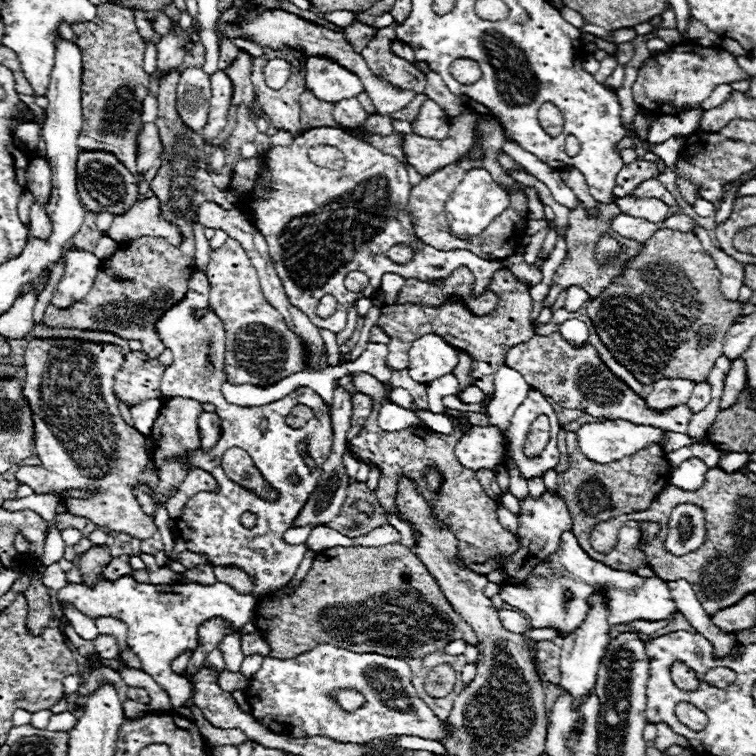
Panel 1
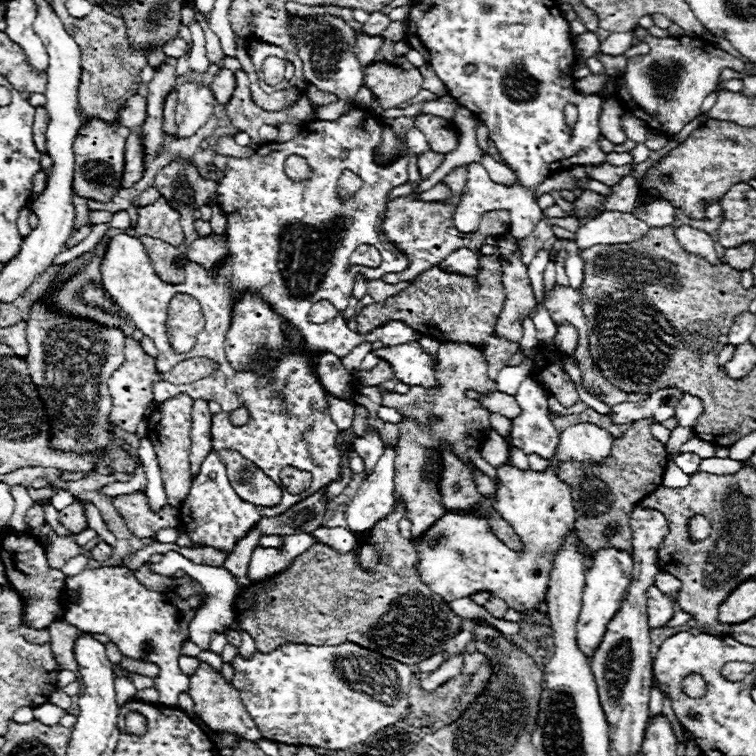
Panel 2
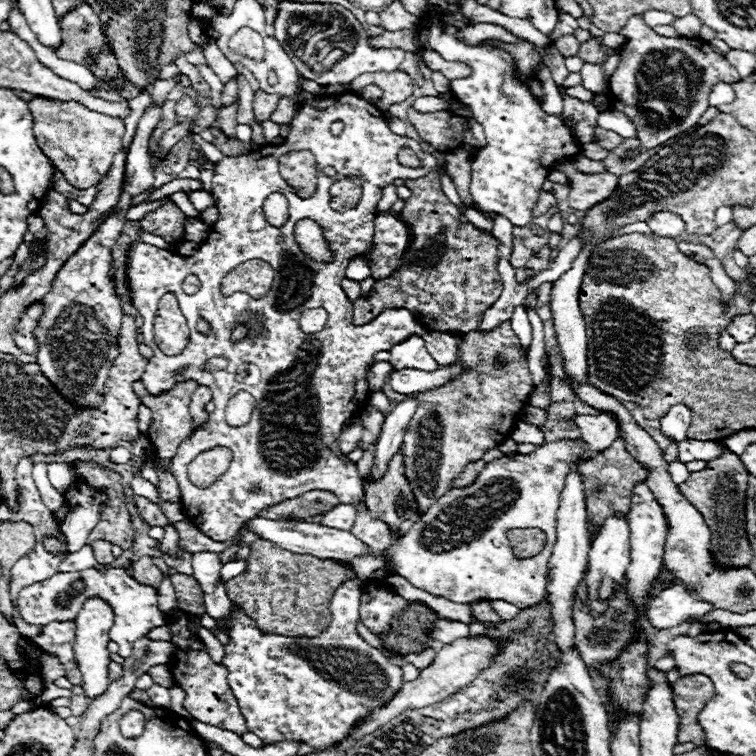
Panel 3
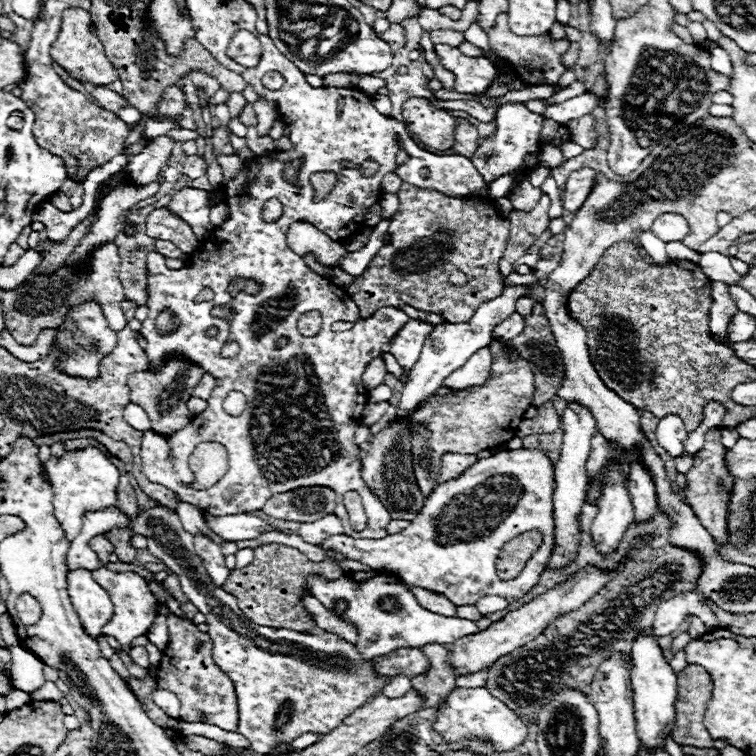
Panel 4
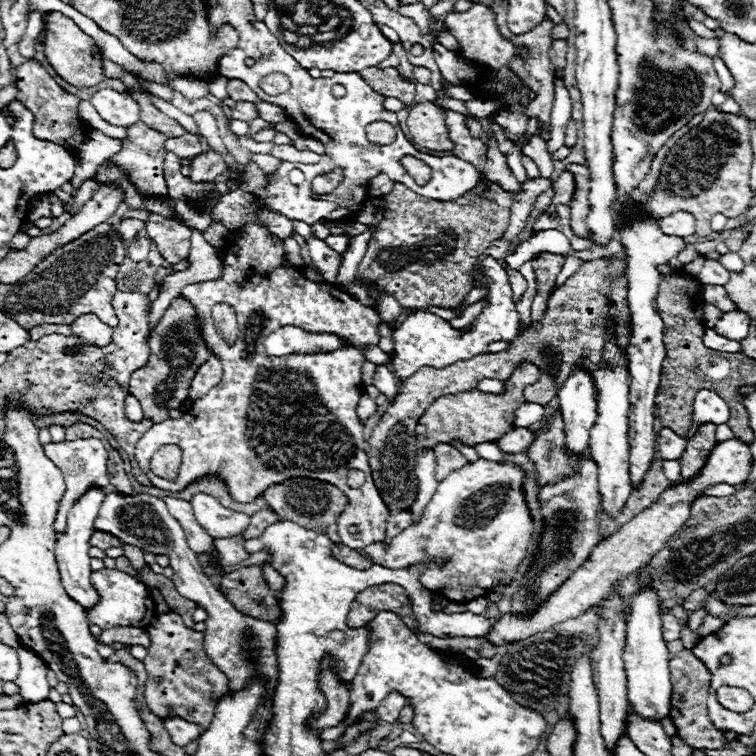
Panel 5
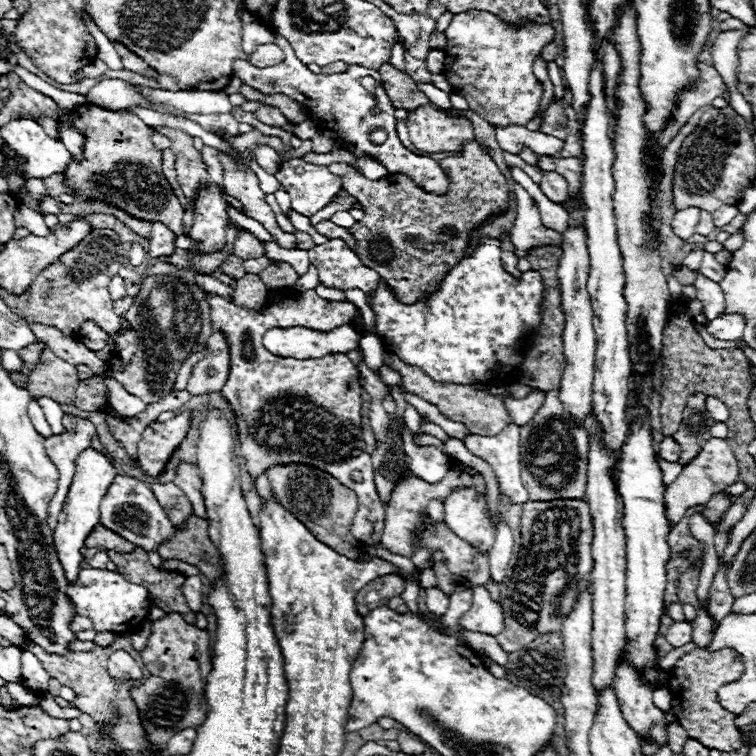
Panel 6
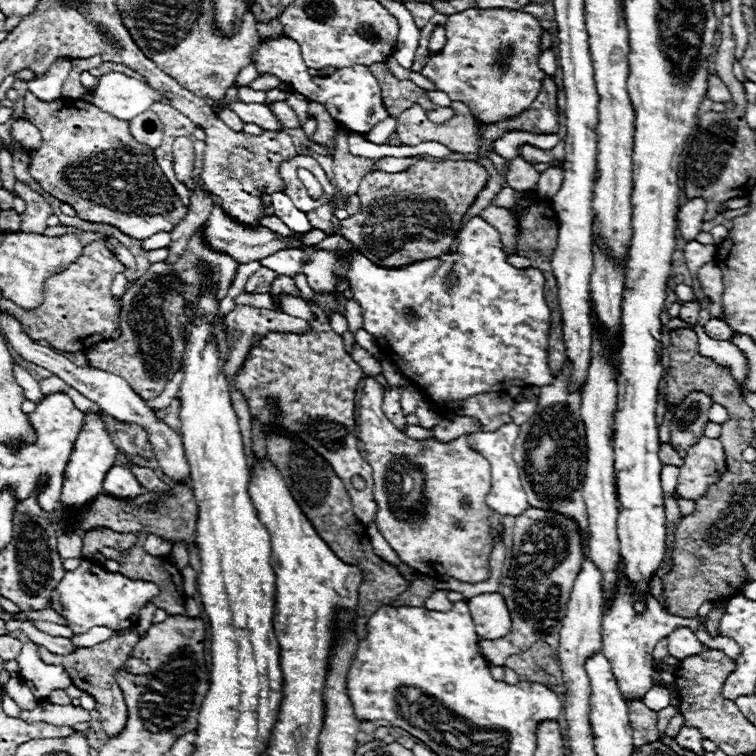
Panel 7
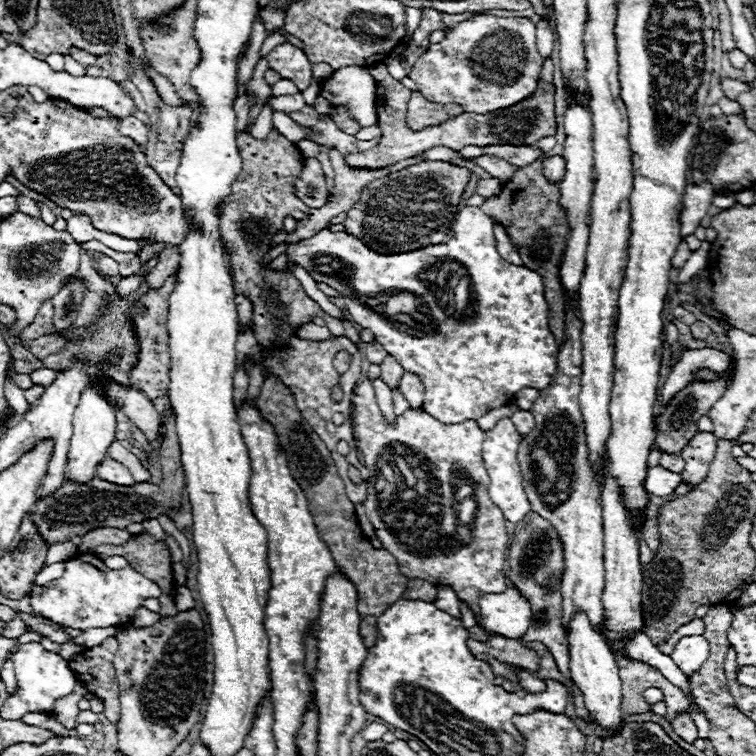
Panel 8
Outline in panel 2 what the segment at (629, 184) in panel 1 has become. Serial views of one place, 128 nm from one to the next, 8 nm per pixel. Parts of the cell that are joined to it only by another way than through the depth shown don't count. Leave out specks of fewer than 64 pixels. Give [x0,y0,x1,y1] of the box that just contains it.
[584,164,634,186]

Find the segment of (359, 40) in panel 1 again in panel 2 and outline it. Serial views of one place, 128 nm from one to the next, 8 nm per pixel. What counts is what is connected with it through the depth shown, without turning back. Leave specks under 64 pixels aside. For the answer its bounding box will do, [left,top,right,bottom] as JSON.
[362,12,390,34]

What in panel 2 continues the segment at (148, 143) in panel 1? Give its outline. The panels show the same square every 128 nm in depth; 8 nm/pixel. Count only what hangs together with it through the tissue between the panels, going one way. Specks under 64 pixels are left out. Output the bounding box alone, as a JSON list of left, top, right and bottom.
[122,132,146,188]

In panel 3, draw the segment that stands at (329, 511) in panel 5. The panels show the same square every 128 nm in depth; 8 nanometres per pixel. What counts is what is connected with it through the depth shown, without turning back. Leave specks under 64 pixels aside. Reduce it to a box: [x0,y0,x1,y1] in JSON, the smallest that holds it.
[258,490,340,520]

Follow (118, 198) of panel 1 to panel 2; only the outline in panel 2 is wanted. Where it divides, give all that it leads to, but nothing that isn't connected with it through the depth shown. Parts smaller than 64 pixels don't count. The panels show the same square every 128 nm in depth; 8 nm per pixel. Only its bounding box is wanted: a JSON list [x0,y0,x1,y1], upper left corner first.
[74,120,130,202]

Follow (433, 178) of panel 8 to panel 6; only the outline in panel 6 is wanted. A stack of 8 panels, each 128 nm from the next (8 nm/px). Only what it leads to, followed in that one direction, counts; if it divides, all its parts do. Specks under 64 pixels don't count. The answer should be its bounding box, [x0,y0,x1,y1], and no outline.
[328,142,510,302]

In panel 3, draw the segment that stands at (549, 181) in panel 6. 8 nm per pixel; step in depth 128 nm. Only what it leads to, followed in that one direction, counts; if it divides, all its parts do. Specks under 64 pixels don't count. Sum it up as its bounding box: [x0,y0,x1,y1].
[553,159,618,210]

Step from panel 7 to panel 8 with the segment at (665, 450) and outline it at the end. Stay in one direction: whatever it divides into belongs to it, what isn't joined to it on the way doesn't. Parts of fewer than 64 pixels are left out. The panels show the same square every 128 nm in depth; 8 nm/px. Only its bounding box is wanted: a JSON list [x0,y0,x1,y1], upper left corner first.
[660,452,684,472]

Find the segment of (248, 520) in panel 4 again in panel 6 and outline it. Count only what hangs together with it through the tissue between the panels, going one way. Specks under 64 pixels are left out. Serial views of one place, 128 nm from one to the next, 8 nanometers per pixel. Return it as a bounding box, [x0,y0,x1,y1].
[176,464,208,518]

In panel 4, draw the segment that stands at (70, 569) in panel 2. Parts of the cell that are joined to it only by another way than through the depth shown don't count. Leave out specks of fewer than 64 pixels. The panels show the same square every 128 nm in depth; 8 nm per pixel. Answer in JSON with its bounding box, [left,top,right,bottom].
[68,506,390,754]

